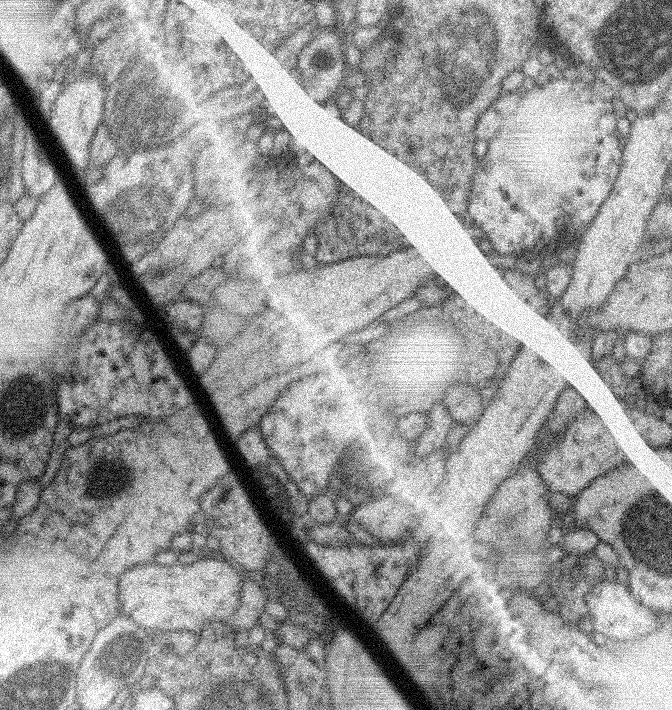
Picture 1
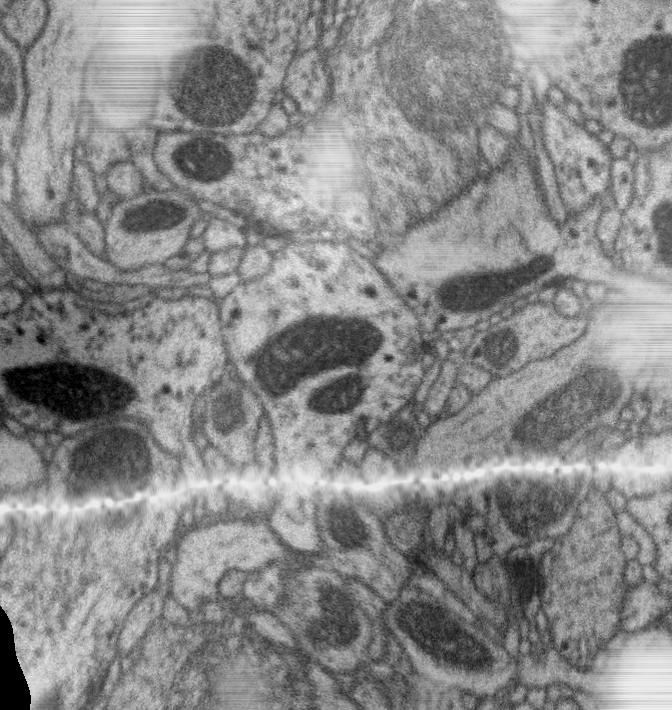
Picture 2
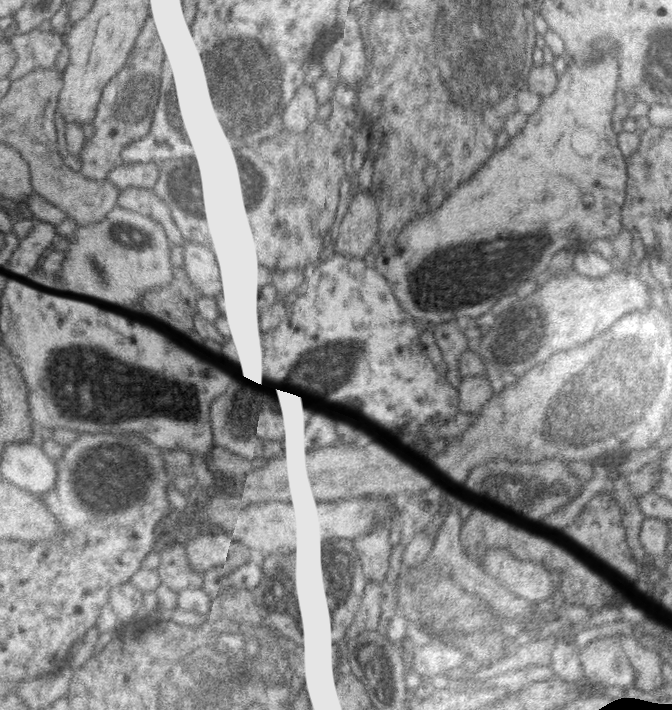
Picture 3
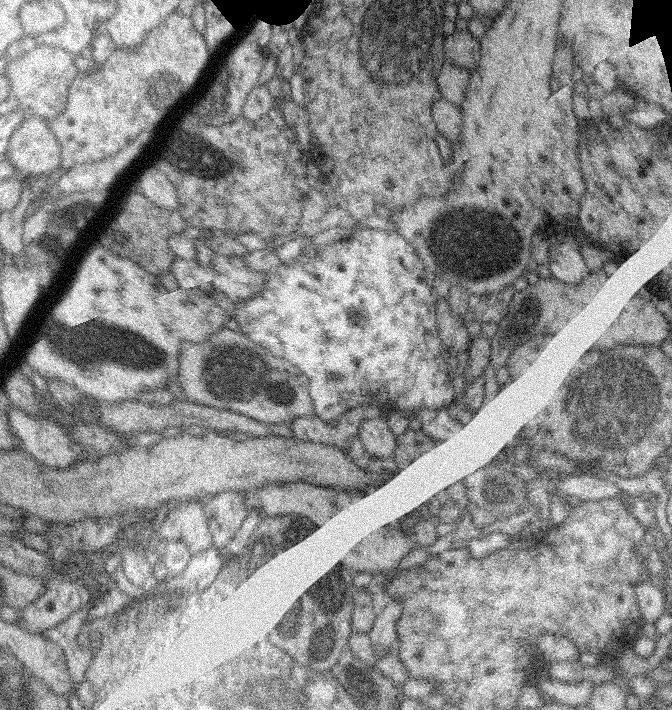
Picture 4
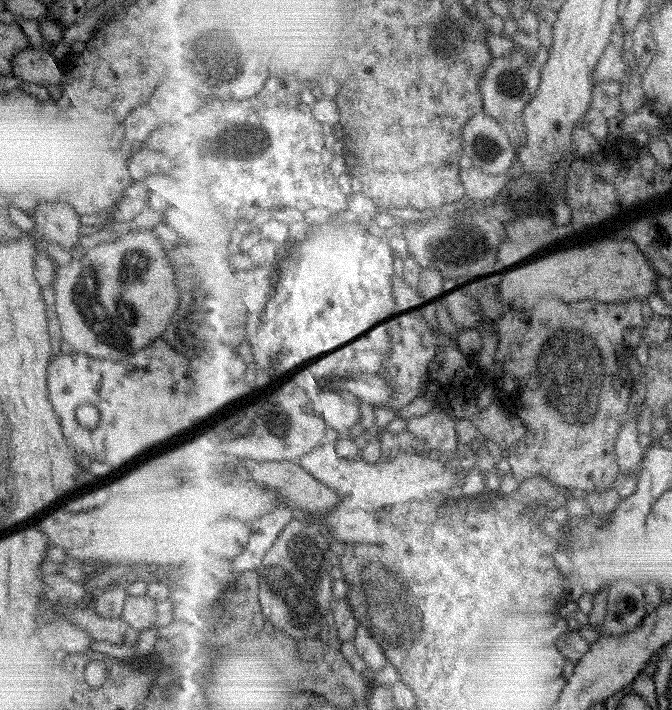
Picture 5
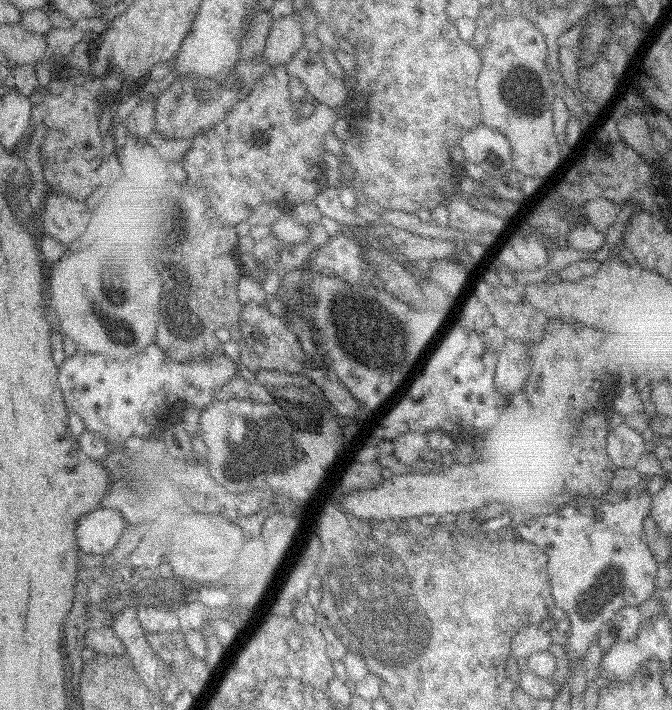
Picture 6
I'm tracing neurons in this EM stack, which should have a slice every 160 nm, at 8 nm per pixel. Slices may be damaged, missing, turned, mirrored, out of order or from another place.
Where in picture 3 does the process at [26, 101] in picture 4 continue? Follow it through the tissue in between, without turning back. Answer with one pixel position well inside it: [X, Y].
[24, 118]

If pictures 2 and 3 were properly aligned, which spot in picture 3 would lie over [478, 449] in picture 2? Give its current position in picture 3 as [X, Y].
[500, 450]

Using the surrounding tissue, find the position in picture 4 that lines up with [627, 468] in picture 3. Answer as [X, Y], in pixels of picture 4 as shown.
[638, 468]

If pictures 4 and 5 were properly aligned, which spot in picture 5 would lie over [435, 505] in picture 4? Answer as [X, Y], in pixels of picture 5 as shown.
[393, 453]

